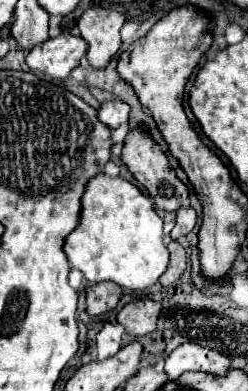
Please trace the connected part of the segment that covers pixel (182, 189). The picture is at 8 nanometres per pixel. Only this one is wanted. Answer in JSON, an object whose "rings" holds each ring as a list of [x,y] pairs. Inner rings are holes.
{"rings":[[[144,125],[136,127],[126,135],[124,147],[122,147],[122,163],[130,169],[130,173],[136,177],[136,181],[148,191],[152,201],[156,203],[158,209],[162,211],[178,211],[182,201],[188,197],[186,185],[176,177],[176,171],[170,167],[168,157],[160,149],[160,145],[148,137],[148,129]]]}

